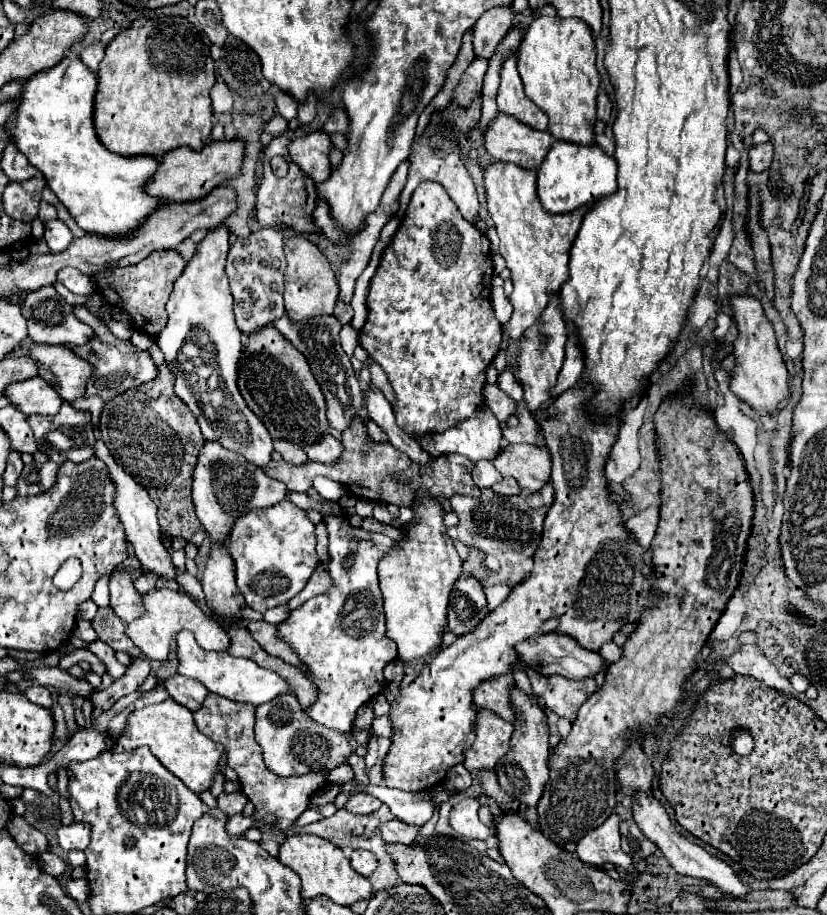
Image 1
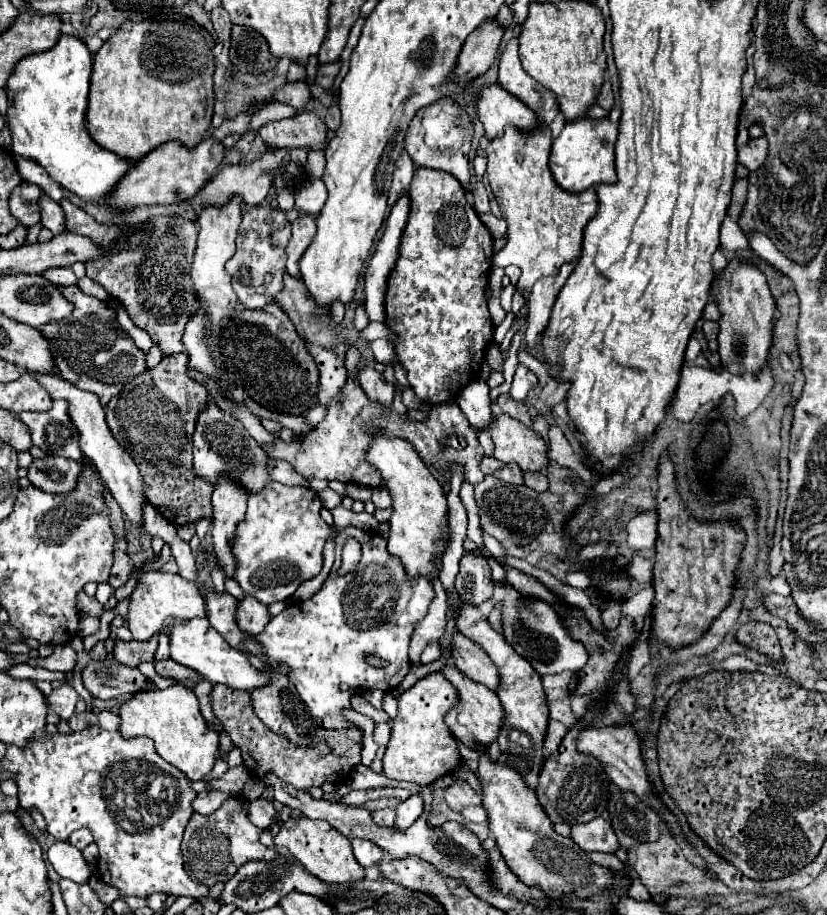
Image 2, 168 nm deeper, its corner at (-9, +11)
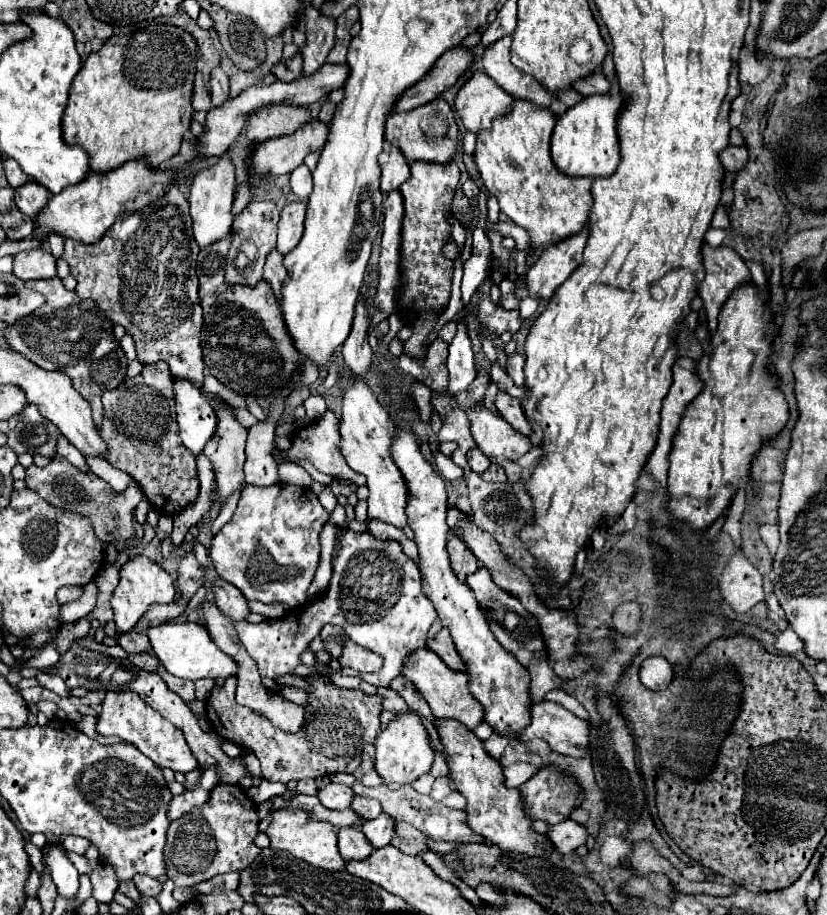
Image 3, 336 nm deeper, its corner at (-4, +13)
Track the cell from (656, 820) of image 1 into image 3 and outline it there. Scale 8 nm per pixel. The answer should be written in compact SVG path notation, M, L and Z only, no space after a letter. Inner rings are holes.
M537 701L531 707L531 723L521 731L519 741L545 739L555 753L575 759L589 757L591 723L579 719L559 703Z

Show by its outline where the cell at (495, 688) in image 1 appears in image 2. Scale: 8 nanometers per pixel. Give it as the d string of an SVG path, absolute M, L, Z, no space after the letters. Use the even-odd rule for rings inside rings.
M456 633L452 637L450 657L452 657L454 665L468 679L478 681L478 683L486 685L488 689L496 691L496 687L498 687L498 669L490 661L490 657L478 645L474 645L474 641L464 637L462 633Z

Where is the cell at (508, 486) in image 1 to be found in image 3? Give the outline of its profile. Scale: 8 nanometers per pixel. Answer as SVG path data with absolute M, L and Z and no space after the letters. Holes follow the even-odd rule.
M493 463L493 465L481 475L481 479L485 479L485 481L507 481L507 475L505 475L505 469L503 469L501 465Z

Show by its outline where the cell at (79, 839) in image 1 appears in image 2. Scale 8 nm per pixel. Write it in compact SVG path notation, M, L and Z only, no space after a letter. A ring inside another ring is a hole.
M78 829L76 833L72 833L70 835L70 843L76 847L76 849L84 849L84 847L88 847L90 843L92 843L92 833L88 831L88 829Z

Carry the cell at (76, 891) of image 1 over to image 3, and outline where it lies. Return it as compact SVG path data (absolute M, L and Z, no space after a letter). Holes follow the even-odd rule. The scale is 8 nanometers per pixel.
M47 845L45 847L45 863L51 871L51 879L57 885L59 895L73 897L79 889L79 873L69 861L65 849L61 845Z

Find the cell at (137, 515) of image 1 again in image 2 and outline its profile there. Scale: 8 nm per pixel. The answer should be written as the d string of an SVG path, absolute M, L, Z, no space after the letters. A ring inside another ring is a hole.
M34 373L34 379L38 383L42 383L42 387L50 393L52 399L64 399L68 401L68 413L70 413L70 419L74 421L76 429L78 429L78 435L80 435L80 449L82 453L96 465L102 481L108 485L108 489L112 491L114 499L118 501L122 513L126 515L126 519L138 527L138 529L144 529L142 527L142 501L146 499L144 497L144 483L142 483L142 475L136 467L136 463L132 461L132 457L118 445L118 441L114 439L114 435L110 433L106 421L104 421L104 407L100 405L98 397L94 393L88 393L88 391L82 391L78 389L76 385L72 385L70 381L62 379L62 377L56 377L56 375L40 375L40 373Z

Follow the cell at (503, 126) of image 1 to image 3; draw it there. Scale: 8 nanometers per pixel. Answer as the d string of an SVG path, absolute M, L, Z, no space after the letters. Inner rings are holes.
M475 71L473 77L461 87L455 107L467 131L479 133L491 129L491 123L499 115L507 115L513 107L513 97L497 87L485 71Z

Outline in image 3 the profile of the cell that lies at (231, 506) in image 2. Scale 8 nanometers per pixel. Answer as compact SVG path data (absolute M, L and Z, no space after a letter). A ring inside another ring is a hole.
M217 409L217 417L217 435L205 445L203 453L213 465L217 483L217 503L225 505L225 501L245 483L243 463L247 429L227 409Z

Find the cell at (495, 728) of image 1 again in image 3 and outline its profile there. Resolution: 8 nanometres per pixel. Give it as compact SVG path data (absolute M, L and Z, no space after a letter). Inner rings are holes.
M429 649L413 651L409 655L409 659L405 659L403 675L423 693L423 697L427 699L427 703L429 703L429 707L431 707L431 711L433 711L433 715L437 719L455 719L455 721L463 723L467 729L471 729L471 731L479 723L483 723L485 709L471 695L469 675L445 667L445 663L441 663L441 659L437 659L437 655L433 655L433 651L429 651Z

